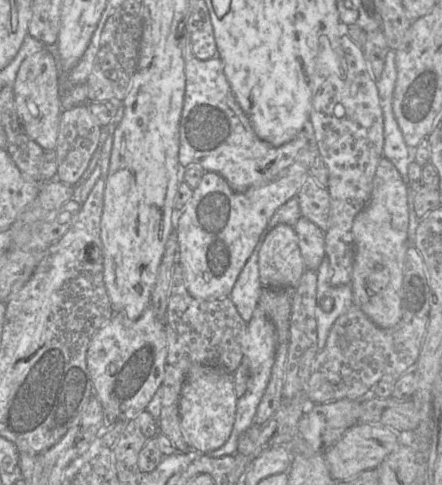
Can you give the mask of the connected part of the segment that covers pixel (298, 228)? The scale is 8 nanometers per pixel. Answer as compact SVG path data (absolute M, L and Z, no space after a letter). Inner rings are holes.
M301 216L293 227L306 269L317 271L325 253L325 233L313 222Z

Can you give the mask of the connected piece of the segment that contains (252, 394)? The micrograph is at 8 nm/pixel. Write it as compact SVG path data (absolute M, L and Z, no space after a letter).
M258 306L253 312L251 320L247 324L246 334L243 338L243 362L249 370L247 388L243 396L238 398L236 403L235 421L229 439L226 443L211 452L205 453L211 457L219 458L237 453L238 438L249 427L254 424L258 405L267 388L272 367L275 360L276 351L276 329L271 320L266 316L264 311Z

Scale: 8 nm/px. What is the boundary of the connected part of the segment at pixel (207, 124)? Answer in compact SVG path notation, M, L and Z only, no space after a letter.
M185 25L182 36L185 94L179 123L178 160L184 167L199 165L205 172L216 172L236 192L245 192L277 178L310 143L312 136L305 131L293 140L275 147L258 138L224 74L219 56L198 59L192 52Z

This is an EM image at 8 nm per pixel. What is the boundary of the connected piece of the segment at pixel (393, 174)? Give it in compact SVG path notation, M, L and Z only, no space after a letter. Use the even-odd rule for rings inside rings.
M383 156L375 172L370 199L353 222L355 255L350 283L353 304L383 329L396 326L402 317L401 289L408 226L407 187L396 167Z

